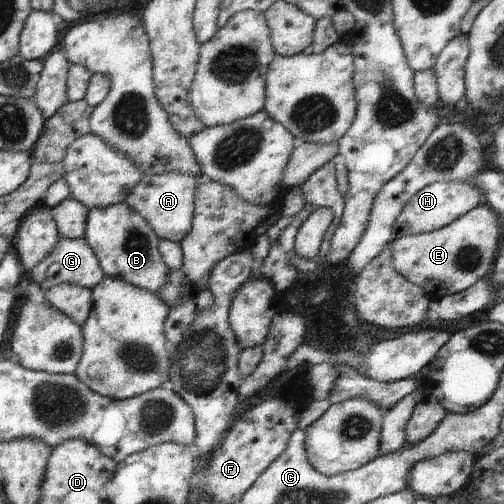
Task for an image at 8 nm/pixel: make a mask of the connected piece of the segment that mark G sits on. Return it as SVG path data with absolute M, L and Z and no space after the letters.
M59 234L56 247L34 266L31 278L36 280L34 290L48 291L63 283L91 290L105 275L84 239L68 239Z

